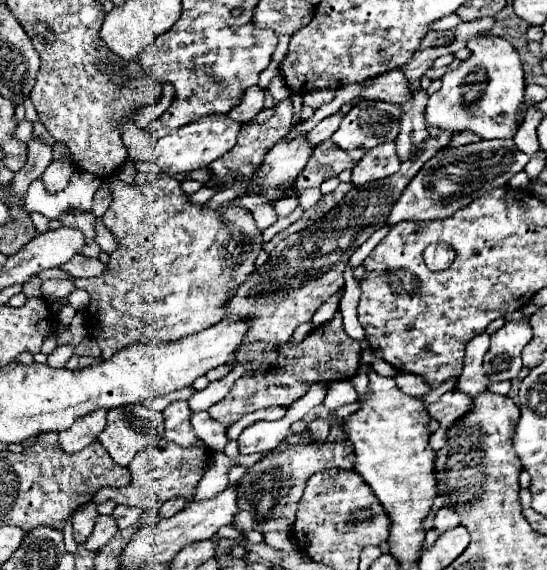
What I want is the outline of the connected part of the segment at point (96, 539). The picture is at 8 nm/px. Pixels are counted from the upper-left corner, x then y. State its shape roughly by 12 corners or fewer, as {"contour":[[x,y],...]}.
{"contour":[[98,516],[86,550],[100,550],[118,526],[112,516]]}

